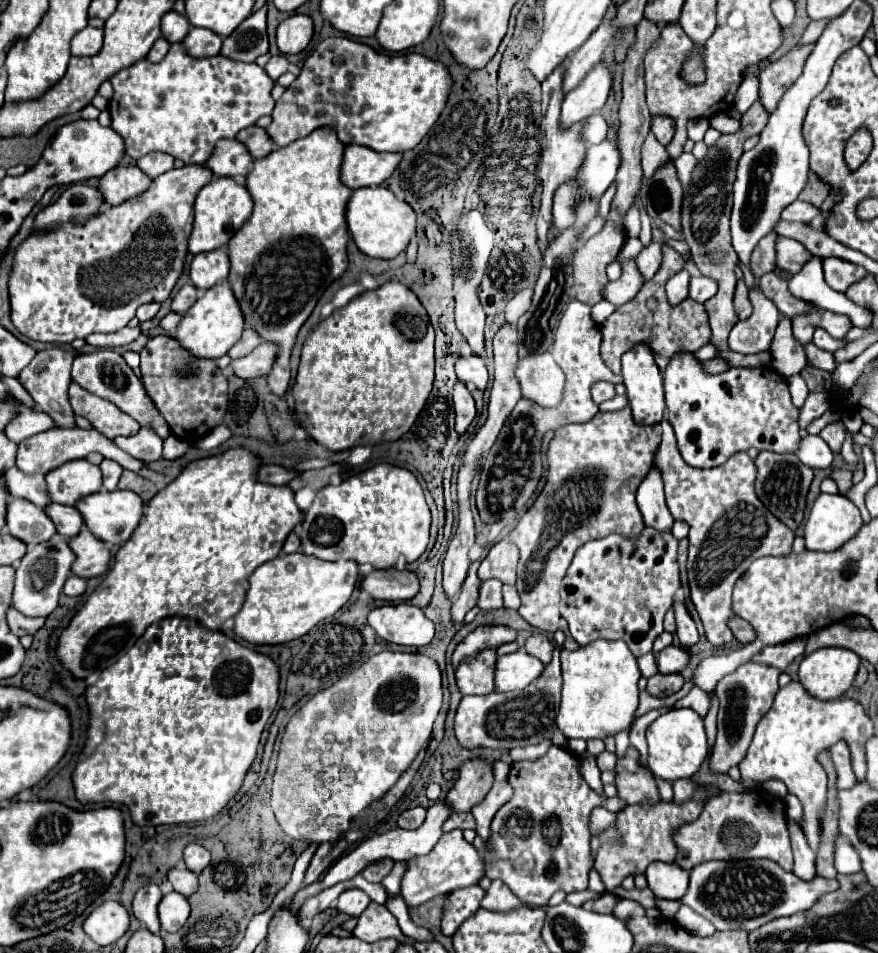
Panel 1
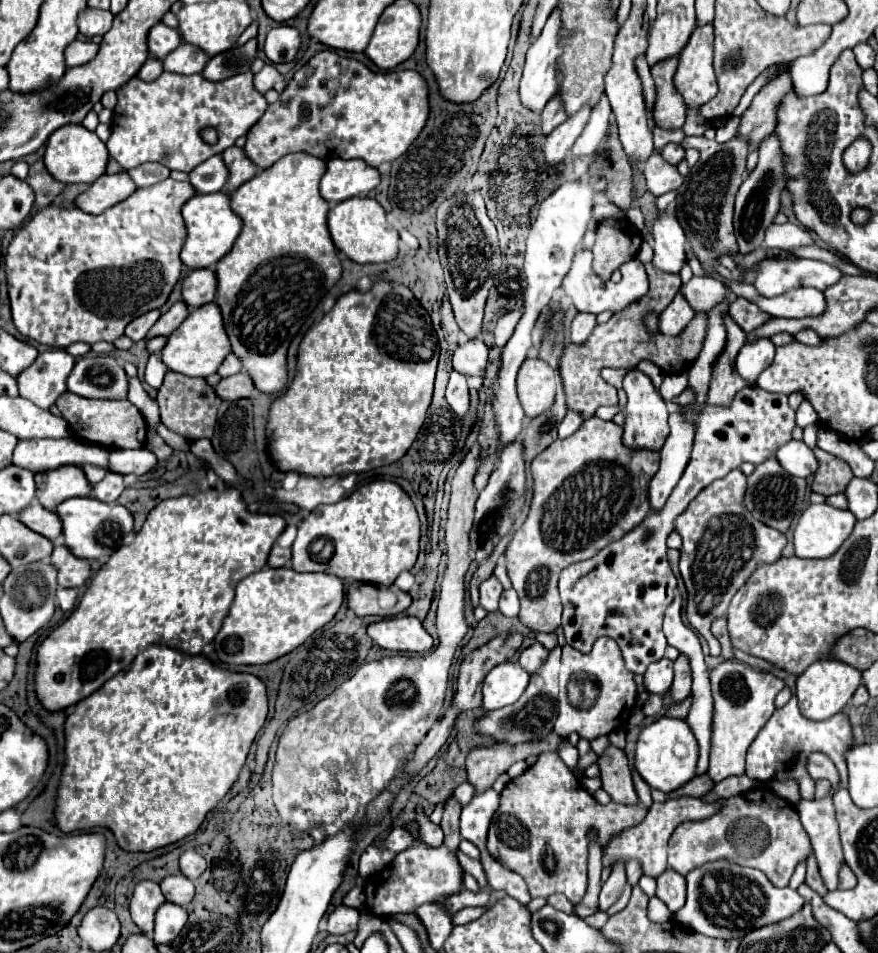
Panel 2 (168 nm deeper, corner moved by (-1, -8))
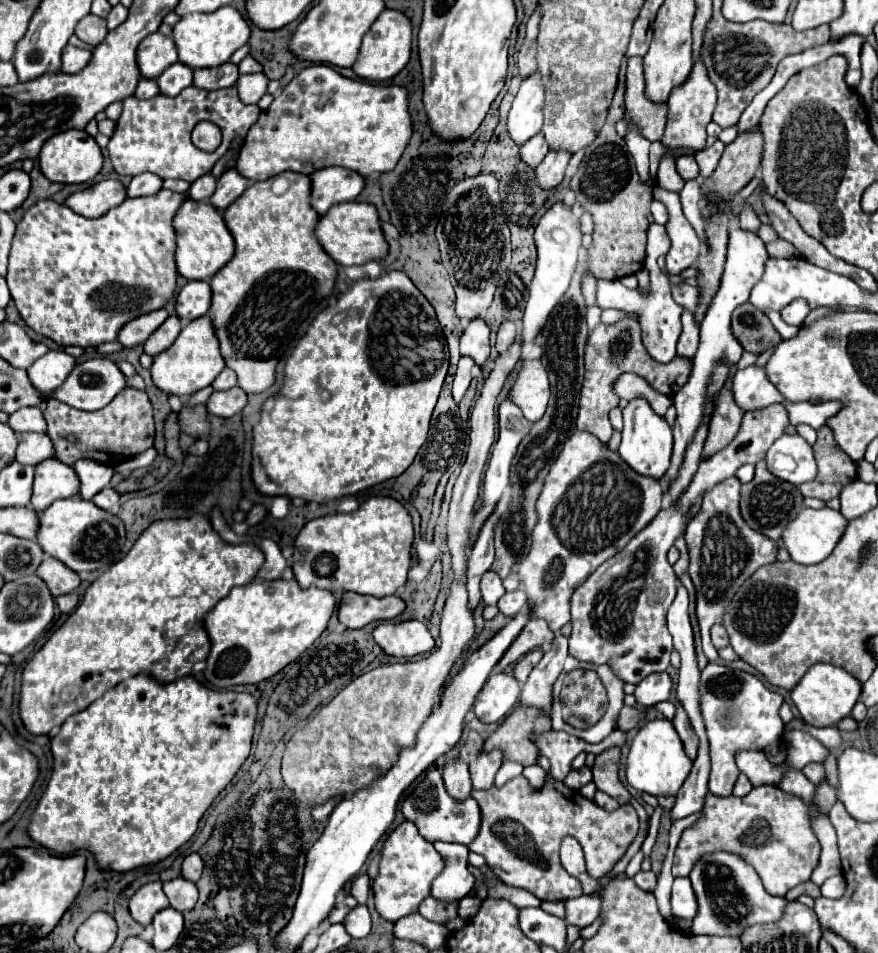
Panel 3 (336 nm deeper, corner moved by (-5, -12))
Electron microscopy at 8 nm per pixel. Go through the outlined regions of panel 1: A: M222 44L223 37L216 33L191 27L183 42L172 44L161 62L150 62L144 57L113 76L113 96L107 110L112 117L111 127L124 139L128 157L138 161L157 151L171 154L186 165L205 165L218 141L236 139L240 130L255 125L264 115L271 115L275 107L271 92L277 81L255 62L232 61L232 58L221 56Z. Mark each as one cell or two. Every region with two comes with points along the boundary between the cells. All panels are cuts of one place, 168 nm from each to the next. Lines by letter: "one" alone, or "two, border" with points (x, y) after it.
A: two, border (183, 42), (184, 48), (194, 57), (205, 57), (219, 53)

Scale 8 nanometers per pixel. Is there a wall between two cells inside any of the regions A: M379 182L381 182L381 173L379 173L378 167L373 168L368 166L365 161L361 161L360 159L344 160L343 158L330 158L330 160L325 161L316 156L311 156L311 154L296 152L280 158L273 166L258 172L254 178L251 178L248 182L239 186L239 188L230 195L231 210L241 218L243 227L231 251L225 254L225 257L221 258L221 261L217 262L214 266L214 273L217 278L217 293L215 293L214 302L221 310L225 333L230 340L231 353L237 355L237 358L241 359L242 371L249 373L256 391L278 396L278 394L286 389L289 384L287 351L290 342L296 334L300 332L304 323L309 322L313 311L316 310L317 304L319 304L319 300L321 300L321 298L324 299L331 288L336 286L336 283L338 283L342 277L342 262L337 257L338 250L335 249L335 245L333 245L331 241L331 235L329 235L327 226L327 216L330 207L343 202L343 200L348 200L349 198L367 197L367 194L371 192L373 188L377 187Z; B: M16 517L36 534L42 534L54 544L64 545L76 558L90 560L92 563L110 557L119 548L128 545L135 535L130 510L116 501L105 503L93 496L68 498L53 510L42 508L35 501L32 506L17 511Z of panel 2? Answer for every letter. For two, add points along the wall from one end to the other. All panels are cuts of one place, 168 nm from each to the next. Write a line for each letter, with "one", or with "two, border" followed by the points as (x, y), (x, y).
A: two, border (326, 161), (324, 172), (318, 184), (318, 192), (330, 206)
B: two, border (51, 511), (58, 516), (60, 521), (61, 543)

